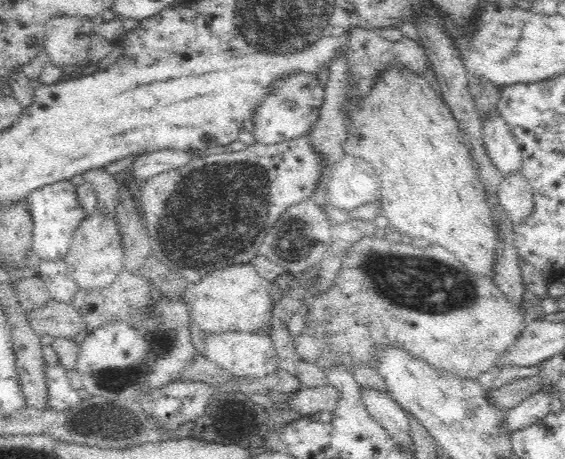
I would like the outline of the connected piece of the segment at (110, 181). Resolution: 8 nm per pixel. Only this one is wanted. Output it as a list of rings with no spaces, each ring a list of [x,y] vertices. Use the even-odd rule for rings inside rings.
[[[104,167],[96,170],[87,170],[82,174],[83,180],[92,183],[98,195],[98,209],[107,218],[115,217],[116,206],[120,200],[118,182],[113,175],[107,173]]]

